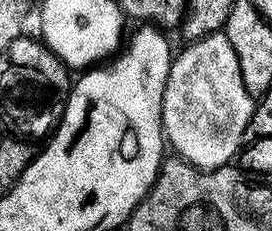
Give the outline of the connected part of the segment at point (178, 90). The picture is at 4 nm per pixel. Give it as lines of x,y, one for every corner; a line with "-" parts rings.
215,31
212,34
207,35
205,38
192,40
188,42
183,51
176,52
176,55
171,60
169,77
166,79
165,93
162,95
162,123
163,132
166,142
176,150
174,151
180,158
193,164
195,167
199,167
203,170
211,170
213,168
221,168
228,166
237,156
243,143
243,135
249,119
255,109
255,99
245,89
244,82
241,78
241,67
238,64
237,55
233,50
233,45
230,44
226,34
222,31

